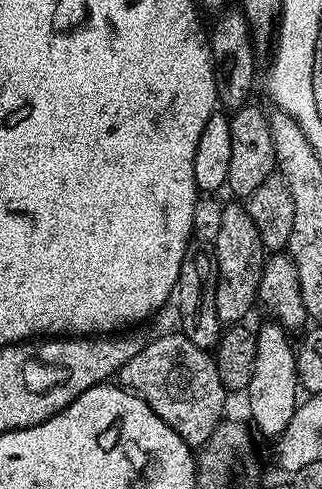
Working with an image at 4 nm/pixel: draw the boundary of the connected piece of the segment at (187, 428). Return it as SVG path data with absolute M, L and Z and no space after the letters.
M174 332L162 338L146 341L139 356L127 360L115 376L116 381L128 390L163 424L170 426L190 448L200 448L208 442L217 425L226 417L225 397L227 391L219 380L217 363L214 355L207 350L200 350L184 334Z

